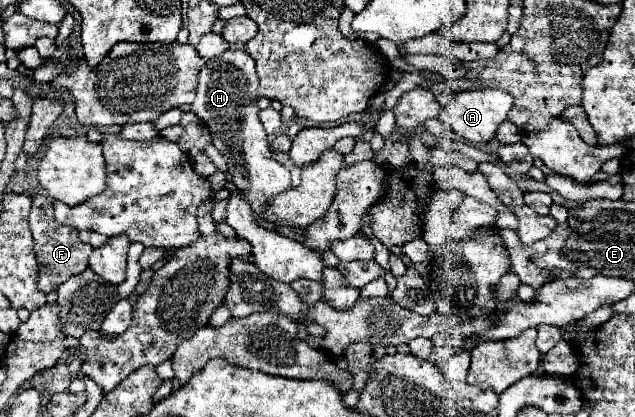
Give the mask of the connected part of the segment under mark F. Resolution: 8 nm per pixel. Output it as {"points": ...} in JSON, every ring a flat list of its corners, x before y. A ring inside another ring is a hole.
{"points":[[42,195,34,197,32,211,30,211,30,227,32,227,32,235,34,235,34,243,36,243,38,263,40,263,40,267,44,267,48,271,40,277,40,289,44,289,44,293,50,293,52,289,56,289,58,285,68,281,72,275,78,275,88,269,88,257,92,253,92,247,80,241,76,229,56,223,52,199,42,197]]}

